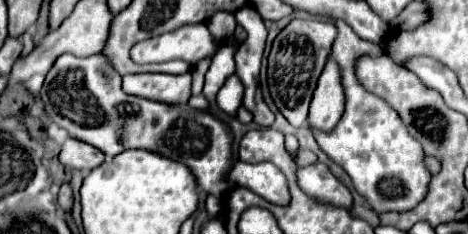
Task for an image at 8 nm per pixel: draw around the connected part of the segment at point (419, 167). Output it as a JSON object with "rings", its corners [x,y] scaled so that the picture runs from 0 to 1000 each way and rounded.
{"rings":[[[722,90],[722,132],[726,141],[709,192],[705,252],[726,286],[726,338],[739,397],[739,466],[709,568],[671,568],[671,585],[684,637],[748,748],[756,808],[791,868],[803,910],[876,902],[906,850],[919,774],[919,739],[906,714],[906,645],[897,637],[897,611],[872,568],[846,466],[838,466],[799,397],[778,389],[756,321],[756,252],[765,235],[808,244],[816,218],[803,201],[803,184],[761,150],[735,90]]]}

